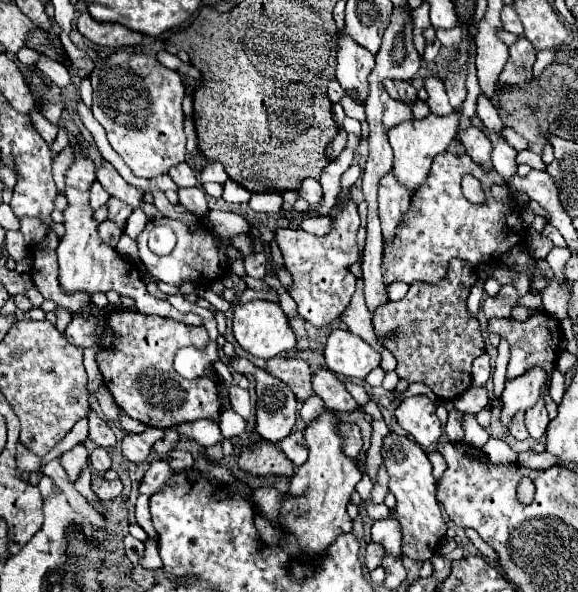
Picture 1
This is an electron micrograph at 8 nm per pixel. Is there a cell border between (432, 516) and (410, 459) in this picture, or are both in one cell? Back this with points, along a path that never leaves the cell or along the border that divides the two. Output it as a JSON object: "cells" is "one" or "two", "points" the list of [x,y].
{"cells":"one","points":[[421,473]]}

